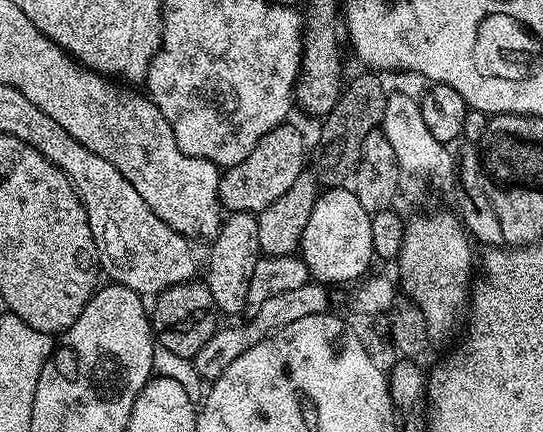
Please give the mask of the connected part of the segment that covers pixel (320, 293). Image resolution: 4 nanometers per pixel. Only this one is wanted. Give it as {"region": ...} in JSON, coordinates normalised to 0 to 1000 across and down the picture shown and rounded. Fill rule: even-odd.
{"region":[[[567,653],[547,662],[547,671],[525,671],[525,681],[510,681],[505,690],[492,692],[477,713],[468,715],[470,734],[451,750],[405,757],[357,824],[355,840],[363,866],[376,884],[392,884],[407,875],[411,859],[429,847],[429,838],[436,838],[436,829],[444,829],[451,810],[473,801],[483,787],[501,778],[512,759],[532,755],[532,745],[547,745],[547,736],[569,736],[569,727],[604,720],[602,676],[604,669],[597,660]]]}

